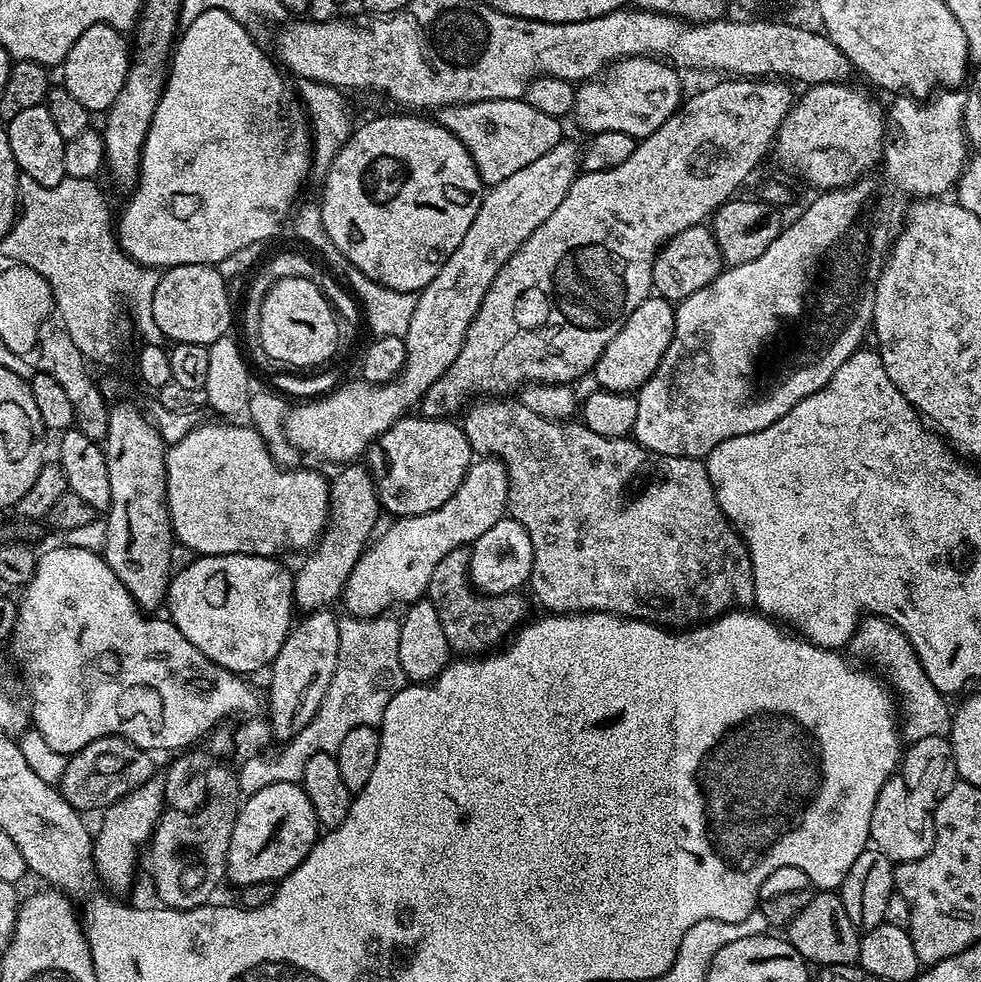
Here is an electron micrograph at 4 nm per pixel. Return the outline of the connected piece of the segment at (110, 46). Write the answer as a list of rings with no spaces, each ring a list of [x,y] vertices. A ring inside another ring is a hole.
[[[95,24],[79,36],[74,46],[70,46],[70,54],[66,54],[62,65],[62,86],[74,94],[77,102],[86,106],[88,113],[107,113],[108,108],[114,106],[114,98],[118,98],[118,93],[122,91],[122,82],[126,82],[129,63],[129,37],[109,24]]]

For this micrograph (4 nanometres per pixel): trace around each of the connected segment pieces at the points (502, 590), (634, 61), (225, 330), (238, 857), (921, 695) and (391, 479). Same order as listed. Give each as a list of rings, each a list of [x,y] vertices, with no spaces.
[[[505,518],[494,522],[494,526],[490,526],[490,530],[470,546],[468,574],[477,592],[486,596],[507,596],[519,593],[520,587],[531,581],[533,562],[530,534],[526,534],[517,520]]]
[[[627,56],[607,69],[606,74],[581,83],[571,115],[588,131],[621,132],[637,138],[654,134],[682,103],[680,76],[673,65],[651,56]]]
[[[187,264],[167,269],[154,290],[152,303],[154,322],[158,326],[160,336],[172,344],[194,342],[210,345],[218,338],[229,335],[231,328],[228,327],[232,324],[232,300],[228,297],[228,286],[229,281],[224,279],[216,266],[210,264]]]
[[[278,782],[265,788],[258,788],[256,793],[241,803],[240,813],[236,816],[234,834],[230,834],[227,879],[233,880],[236,886],[267,880],[279,882],[303,862],[306,854],[310,854],[310,850],[316,845],[317,839],[318,825],[314,806],[310,806],[310,798],[300,784]]]
[[[865,615],[852,636],[850,651],[857,656],[857,661],[869,660],[873,664],[871,667],[883,677],[894,693],[902,713],[902,736],[905,741],[944,736],[949,731],[950,704],[948,708],[944,701],[947,700],[945,693],[937,690],[934,682],[930,682],[926,670],[922,670],[922,662],[914,646],[906,638],[906,634],[902,634],[897,624],[892,624],[880,616]]]
[[[409,414],[379,436],[378,447],[371,453],[370,468],[376,474],[384,472],[375,477],[376,492],[380,495],[381,509],[387,515],[389,512],[389,517],[421,516],[430,510],[438,510],[438,506],[458,490],[468,467],[474,462],[474,453],[463,427],[452,423],[456,422]]]

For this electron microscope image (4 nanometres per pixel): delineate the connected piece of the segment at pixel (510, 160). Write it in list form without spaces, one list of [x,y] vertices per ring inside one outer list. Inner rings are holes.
[[[524,98],[452,104],[439,109],[438,123],[464,143],[481,180],[488,186],[510,178],[510,174],[522,170],[522,166],[530,166],[530,162],[554,150],[562,139],[561,121],[542,114],[542,110],[534,110]]]

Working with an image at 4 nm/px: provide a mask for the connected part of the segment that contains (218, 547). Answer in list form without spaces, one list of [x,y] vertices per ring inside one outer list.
[[[201,422],[182,442],[171,445],[164,458],[172,534],[179,547],[189,548],[196,556],[246,554],[273,558],[279,557],[279,552],[311,549],[328,522],[329,481],[307,466],[277,466],[266,441],[247,423],[220,423],[224,424]]]

